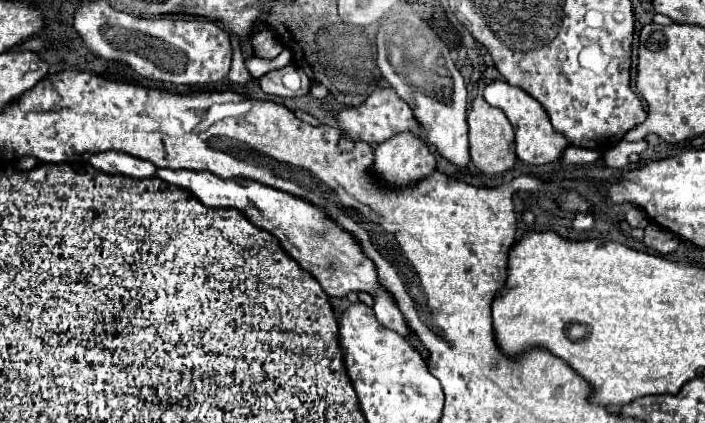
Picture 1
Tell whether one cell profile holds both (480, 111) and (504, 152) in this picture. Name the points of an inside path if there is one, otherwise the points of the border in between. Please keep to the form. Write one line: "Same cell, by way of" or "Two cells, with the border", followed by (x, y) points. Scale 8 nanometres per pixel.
Same cell, by way of (491, 132)

